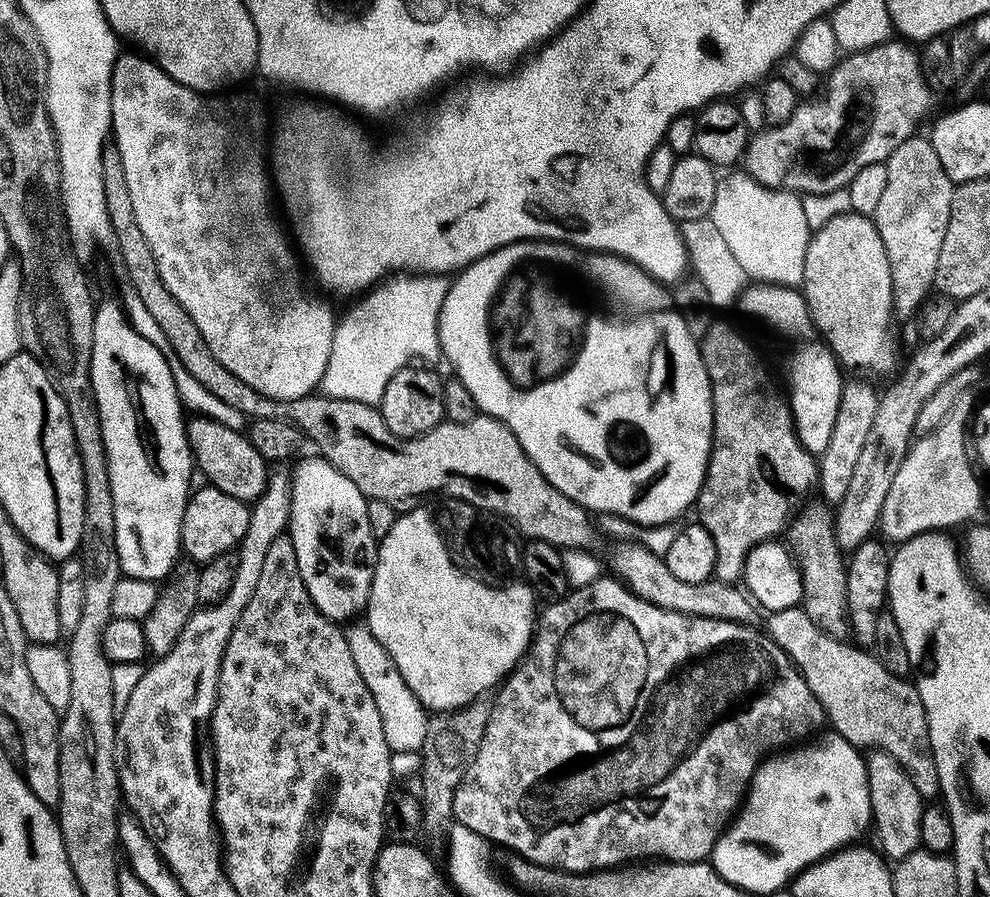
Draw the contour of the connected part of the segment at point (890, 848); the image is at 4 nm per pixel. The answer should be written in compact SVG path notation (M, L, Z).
M879 750L869 751L866 763L870 806L872 807L872 828L874 836L876 832L877 840L875 843L889 861L899 862L921 847L920 831L922 830L922 814L926 807L925 797L920 796L918 790L914 790L914 782L910 782L910 774L906 774L906 770L902 770L902 766L894 762L890 754Z

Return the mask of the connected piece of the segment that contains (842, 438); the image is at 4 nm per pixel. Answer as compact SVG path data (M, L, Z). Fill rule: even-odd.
M856 378L856 379L860 379L860 380L849 379L848 381L845 381L842 398L840 399L840 402L839 402L838 416L835 419L834 431L831 434L831 438L830 438L830 445L827 446L824 453L821 453L821 456L820 456L820 459L818 462L818 488L821 488L821 490L822 490L822 493L820 493L821 497L829 505L832 505L832 506L838 506L840 504L841 500L843 500L846 496L846 491L850 487L851 477L854 474L855 463L858 462L858 457L860 454L862 454L862 447L864 447L864 445L865 445L867 435L870 434L871 423L874 422L874 416L875 416L875 414L877 414L877 406L879 404L879 397L880 396L879 396L878 392L875 392L873 386L862 381L865 379L862 379L862 378Z

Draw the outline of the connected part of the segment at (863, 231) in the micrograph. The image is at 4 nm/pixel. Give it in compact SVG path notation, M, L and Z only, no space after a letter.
M853 211L838 214L838 218L830 218L826 226L811 233L806 250L802 291L804 300L808 303L808 311L812 314L815 331L845 369L857 368L860 371L857 373L873 372L876 376L888 376L892 371L897 371L896 363L899 362L900 356L896 353L898 340L894 335L894 328L892 332L894 315L890 265L883 248L883 240L869 217L860 216Z

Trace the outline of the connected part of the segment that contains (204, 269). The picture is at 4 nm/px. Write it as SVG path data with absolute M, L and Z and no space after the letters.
M120 54L113 68L111 135L118 154L122 154L122 170L126 170L126 186L130 189L130 202L134 206L138 230L142 230L146 242L150 242L150 251L154 254L154 262L158 262L158 274L162 276L166 290L170 290L170 294L178 298L182 310L186 310L186 314L194 320L194 326L202 330L202 338L206 338L210 354L214 354L214 358L218 358L218 362L222 362L222 366L226 366L230 374L238 374L238 378L242 378L246 386L254 386L258 394L266 394L275 400L313 395L319 389L322 374L326 374L326 366L330 362L338 316L337 313L332 313L332 308L323 300L323 295L315 296L310 289L304 288L304 276L300 273L302 260L294 247L293 237L284 233L284 228L272 209L274 184L270 179L269 161L268 164L264 161L264 143L267 140L269 143L270 140L267 110L256 100L216 100L220 98L195 92L192 88L174 82L174 78L162 71L155 59L144 54L138 55L140 56Z

